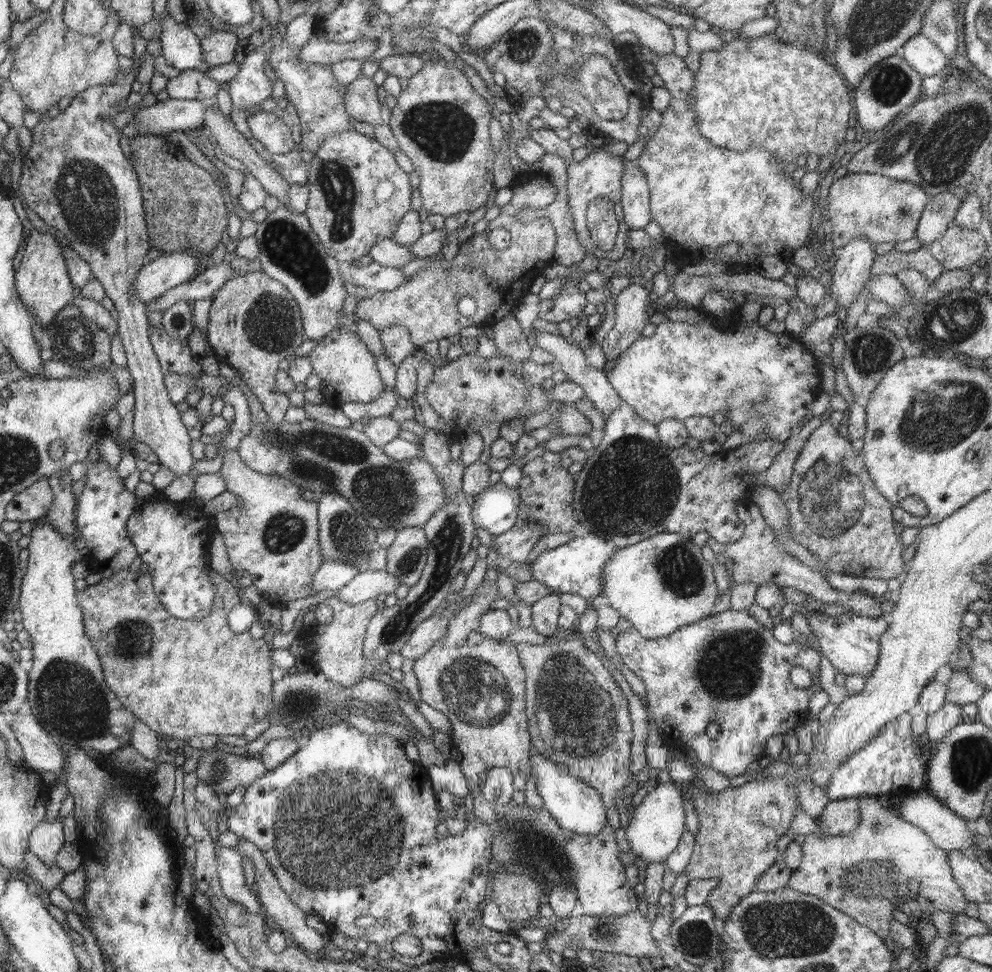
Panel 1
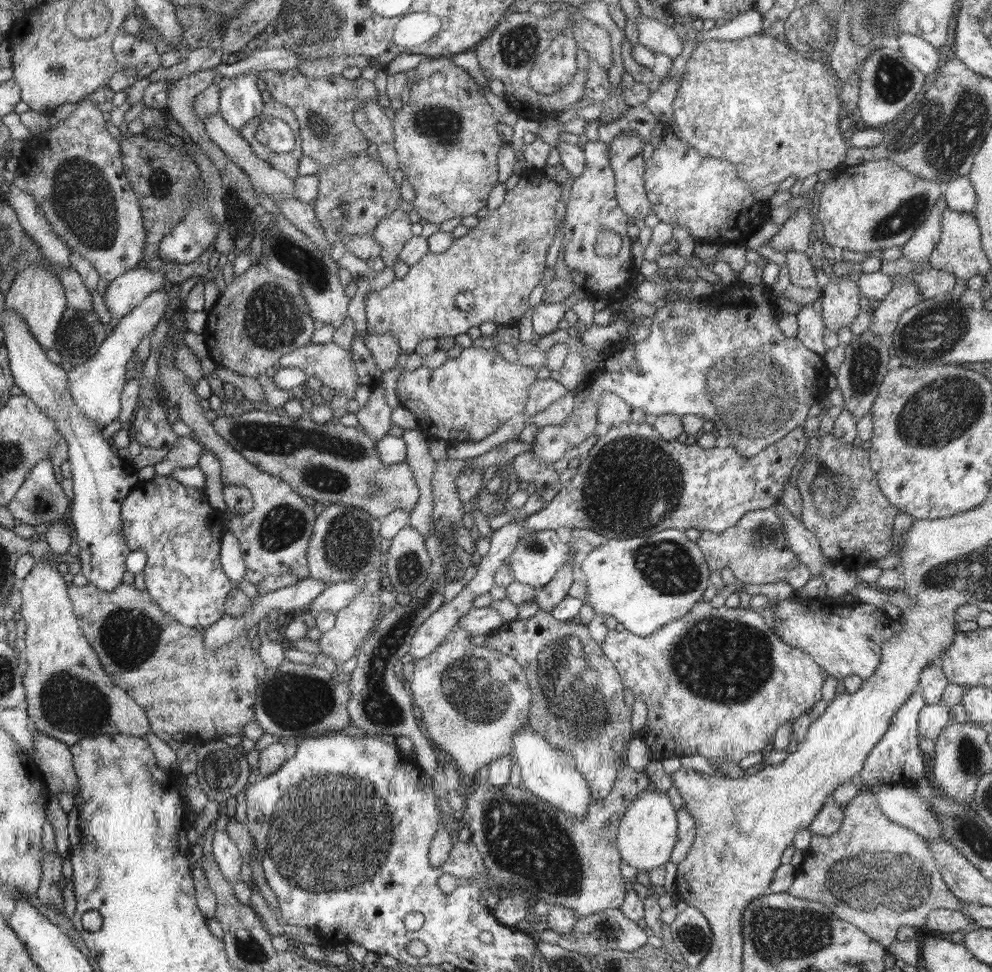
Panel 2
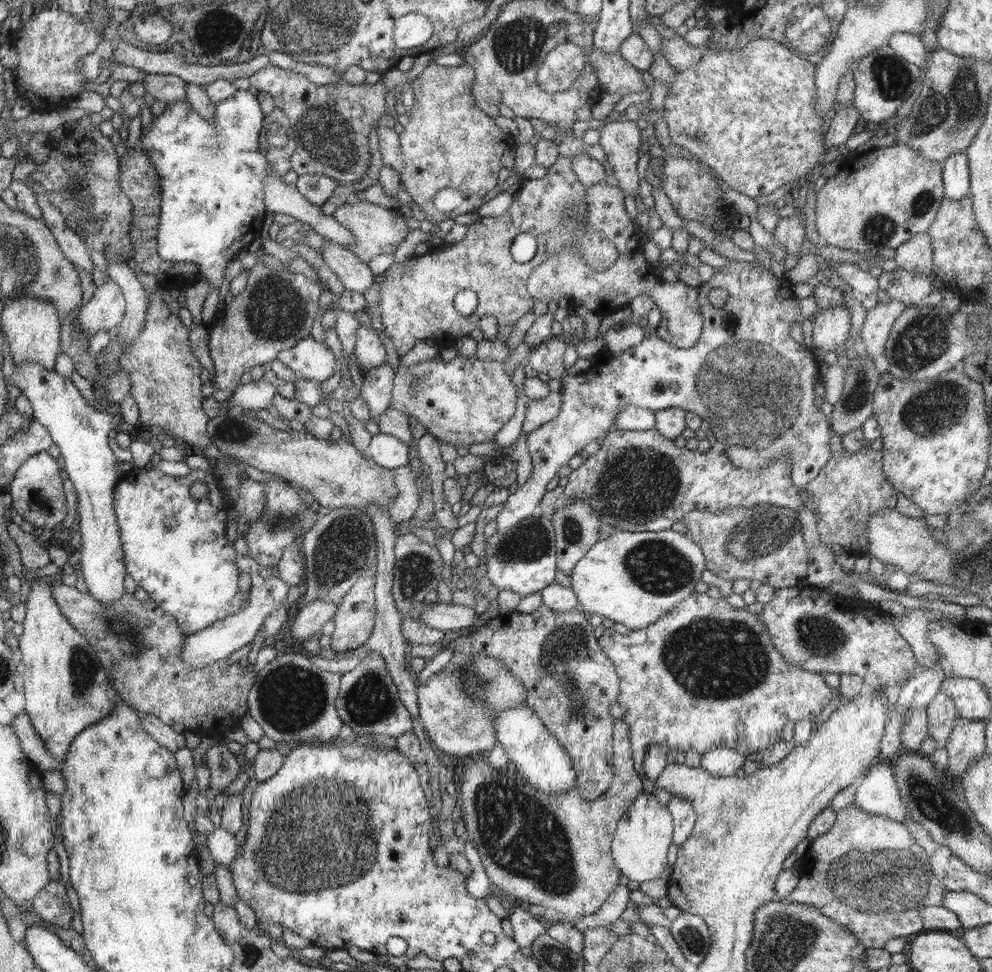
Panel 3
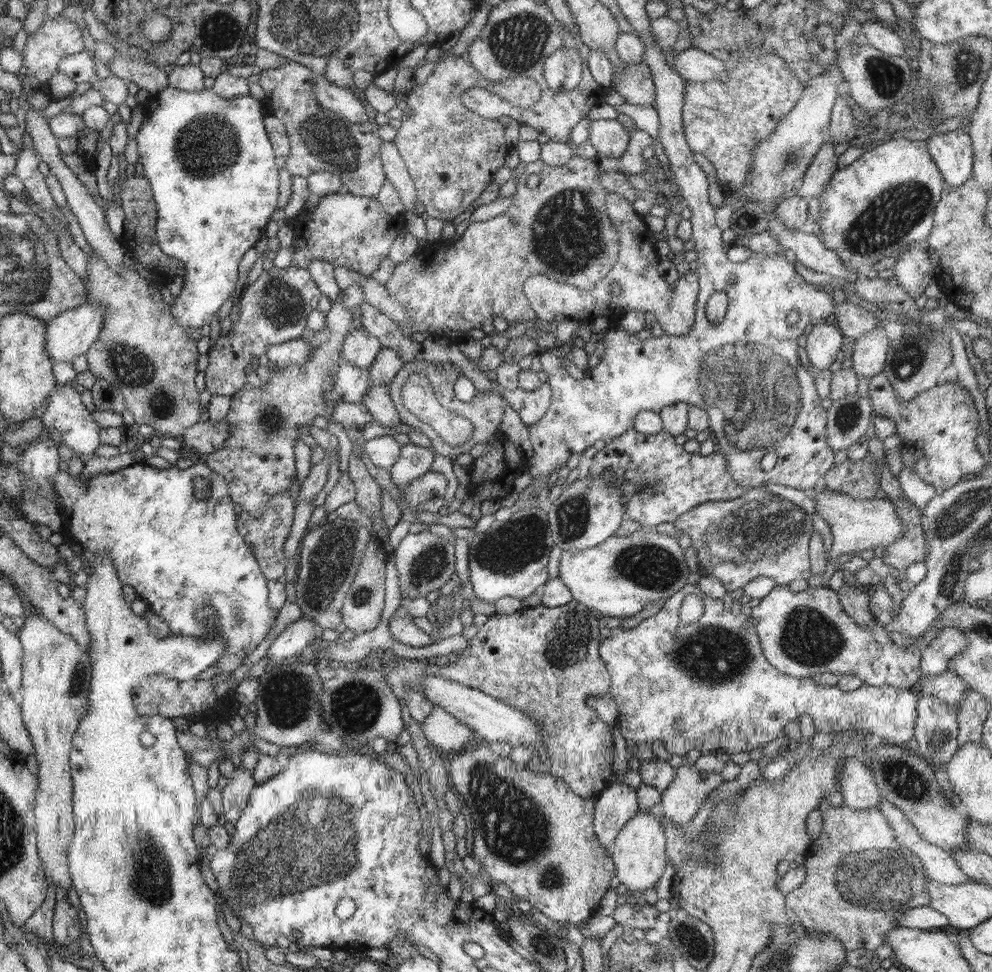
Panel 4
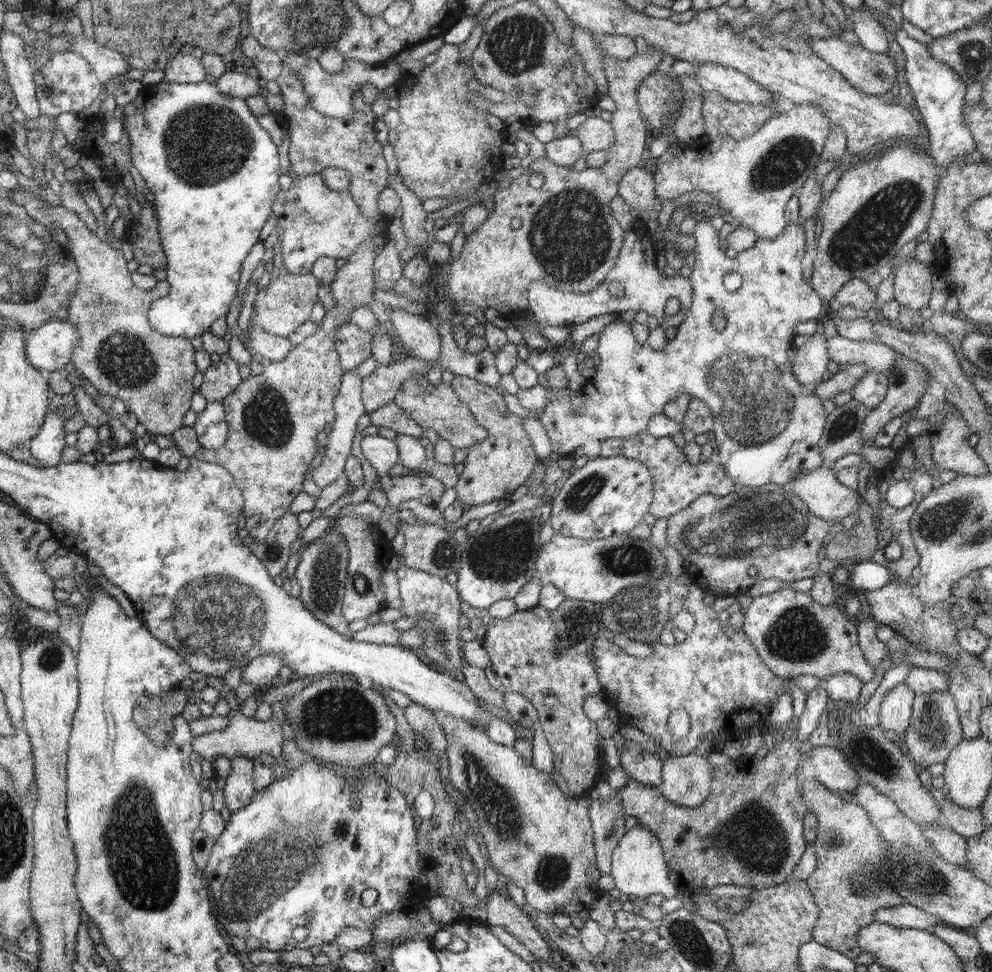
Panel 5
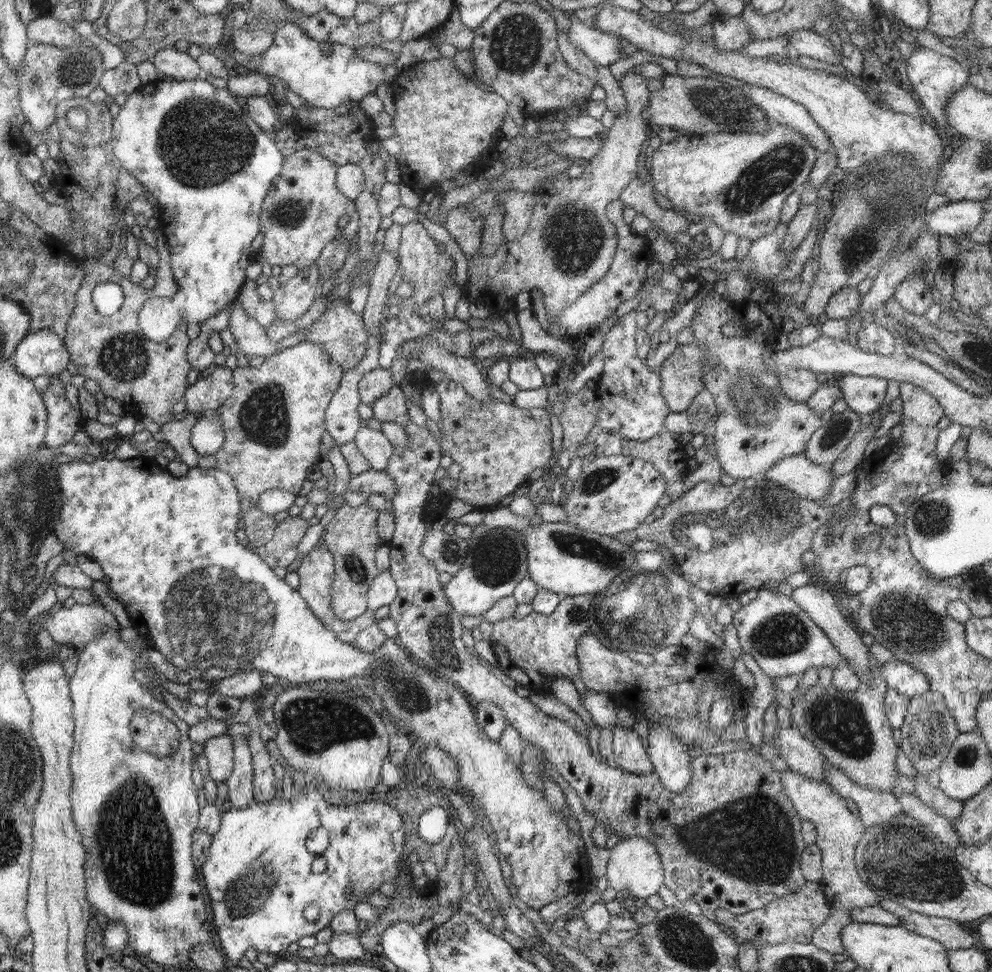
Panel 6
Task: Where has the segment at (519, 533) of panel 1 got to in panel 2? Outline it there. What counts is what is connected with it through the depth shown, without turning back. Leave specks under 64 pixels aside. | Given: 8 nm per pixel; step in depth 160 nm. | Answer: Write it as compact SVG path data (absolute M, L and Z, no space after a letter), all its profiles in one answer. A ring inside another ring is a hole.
M651 421L644 424L623 423L599 437L567 486L544 508L530 515L524 525L531 533L556 530L560 526L590 529L602 534L606 540L650 536L666 529L685 531L696 528L699 531L722 532L734 526L747 512L780 504L790 473L807 444L804 428L798 427L756 456L748 458L742 456L734 445L702 449L697 444L680 444L677 438L664 440Z

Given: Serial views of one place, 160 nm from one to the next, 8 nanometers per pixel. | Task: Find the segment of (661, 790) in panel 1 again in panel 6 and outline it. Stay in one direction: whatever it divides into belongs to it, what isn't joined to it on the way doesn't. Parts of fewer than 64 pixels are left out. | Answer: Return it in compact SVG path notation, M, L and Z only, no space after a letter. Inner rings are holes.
M629 836L622 839L611 849L607 862L606 878L608 887L613 888L621 897L629 895L635 900L648 899L658 893L658 888L664 883L664 870L660 864L659 851L647 837Z

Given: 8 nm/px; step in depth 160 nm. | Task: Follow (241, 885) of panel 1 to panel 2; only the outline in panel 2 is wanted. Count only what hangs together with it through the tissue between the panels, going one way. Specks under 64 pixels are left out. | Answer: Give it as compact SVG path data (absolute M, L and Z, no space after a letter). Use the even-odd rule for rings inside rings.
M216 830L212 842L212 854L222 876L233 885L238 880L240 866L242 866L241 852L237 844L226 831Z

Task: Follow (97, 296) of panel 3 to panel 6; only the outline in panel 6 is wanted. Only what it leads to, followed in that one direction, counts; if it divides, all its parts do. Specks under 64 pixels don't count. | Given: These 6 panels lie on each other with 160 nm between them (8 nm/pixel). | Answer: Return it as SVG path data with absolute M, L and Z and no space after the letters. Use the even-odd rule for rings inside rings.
M43 329L29 333L11 356L15 368L28 378L58 375L71 365L71 353L63 338Z

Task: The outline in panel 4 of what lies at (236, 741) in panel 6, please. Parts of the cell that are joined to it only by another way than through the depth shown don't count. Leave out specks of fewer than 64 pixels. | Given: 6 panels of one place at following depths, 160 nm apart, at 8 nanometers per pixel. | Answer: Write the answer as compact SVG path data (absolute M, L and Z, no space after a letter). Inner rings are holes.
M242 766L236 767L232 778L227 780L222 790L222 810L226 822L235 824L240 818L248 797L256 787L252 774Z

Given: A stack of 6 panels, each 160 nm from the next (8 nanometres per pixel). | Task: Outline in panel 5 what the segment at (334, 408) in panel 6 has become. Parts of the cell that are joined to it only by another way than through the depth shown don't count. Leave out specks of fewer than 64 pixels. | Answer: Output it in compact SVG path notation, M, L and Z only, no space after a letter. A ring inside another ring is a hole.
M356 369L346 371L346 374L343 375L339 396L335 400L335 422L332 423L332 431L327 434L327 447L324 448L324 452L322 452L322 463L320 467L312 471L311 476L313 482L321 489L326 488L326 486L332 484L338 476L342 476L342 474L345 473L345 464L351 455L354 437L357 433L356 426L358 426L360 418L368 414L361 398L362 383L363 378L358 374Z

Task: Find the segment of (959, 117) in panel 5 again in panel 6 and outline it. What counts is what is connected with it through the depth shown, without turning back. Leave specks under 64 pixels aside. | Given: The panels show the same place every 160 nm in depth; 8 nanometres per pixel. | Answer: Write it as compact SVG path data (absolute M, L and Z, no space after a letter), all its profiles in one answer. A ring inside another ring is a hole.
M924 46L914 51L909 58L906 58L906 61L906 72L913 90L920 96L925 108L935 118L936 123L942 128L946 127L946 130L952 130L945 117L945 104L959 88L962 88L962 85L968 83L968 78L971 76L969 70L960 66L955 59Z

